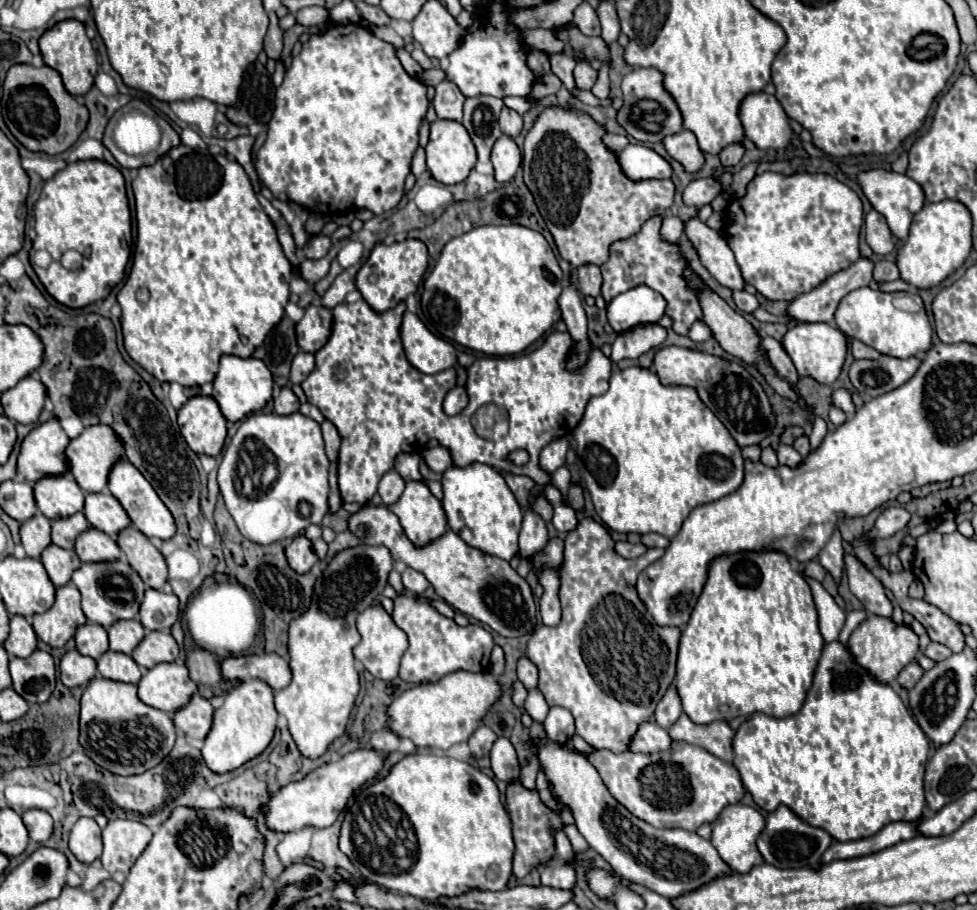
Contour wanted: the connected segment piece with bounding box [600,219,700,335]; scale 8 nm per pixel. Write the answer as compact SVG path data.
M650 219L640 235L634 235L632 239L624 239L620 243L614 243L612 245L612 251L610 251L610 259L600 267L602 269L602 277L604 277L604 283L602 283L602 297L606 299L612 299L612 295L618 295L620 291L628 291L628 287L636 287L636 283L644 283L648 287L652 287L654 291L660 291L664 295L664 299L668 299L668 311L666 315L672 317L674 321L674 331L680 333L680 335L686 335L690 325L700 319L700 303L696 303L696 295L692 295L692 291L688 291L688 287L684 287L684 279L680 279L680 259L684 259L684 255L680 253L678 245L676 243L664 243L660 239L660 225L662 225L662 219Z

